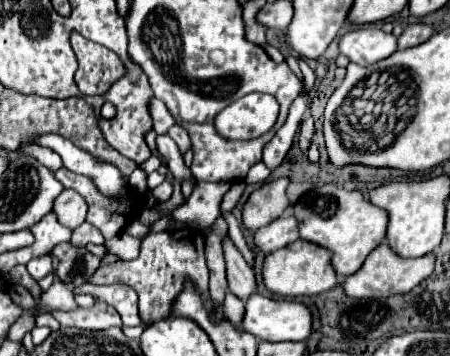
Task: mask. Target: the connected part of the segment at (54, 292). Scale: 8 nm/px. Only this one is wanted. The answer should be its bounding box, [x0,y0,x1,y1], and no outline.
[34,253,78,312]

